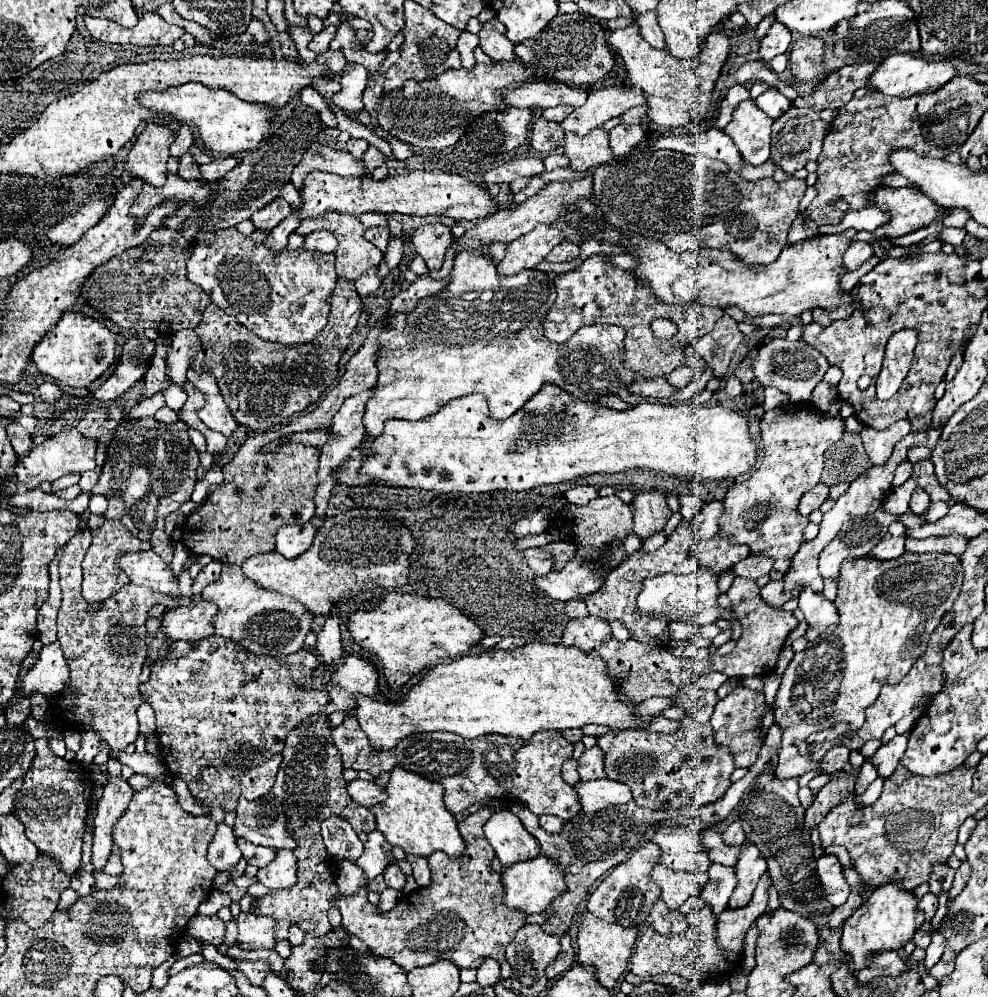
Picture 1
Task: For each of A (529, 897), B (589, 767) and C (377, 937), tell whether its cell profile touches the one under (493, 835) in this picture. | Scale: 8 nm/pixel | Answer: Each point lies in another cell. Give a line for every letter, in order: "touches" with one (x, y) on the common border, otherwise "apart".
A: touches (523, 861)
B: apart
C: touches (486, 837)

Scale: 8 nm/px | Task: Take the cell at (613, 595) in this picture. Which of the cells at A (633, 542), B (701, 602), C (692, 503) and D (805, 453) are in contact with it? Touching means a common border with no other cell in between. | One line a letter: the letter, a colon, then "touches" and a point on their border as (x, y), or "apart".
A: touches (631, 554)
B: touches (677, 573)
C: touches (695, 514)
D: touches (728, 537)

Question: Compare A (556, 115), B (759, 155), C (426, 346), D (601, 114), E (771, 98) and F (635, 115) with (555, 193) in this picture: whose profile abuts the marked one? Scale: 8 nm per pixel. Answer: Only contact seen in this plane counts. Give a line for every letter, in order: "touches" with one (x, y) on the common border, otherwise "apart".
A: apart
B: apart
C: touches (473, 249)
D: apart
E: apart
F: apart

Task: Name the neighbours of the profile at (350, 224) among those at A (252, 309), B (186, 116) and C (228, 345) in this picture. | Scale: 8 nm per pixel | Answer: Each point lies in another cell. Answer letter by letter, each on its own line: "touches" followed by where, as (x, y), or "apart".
A: touches (335, 265)
B: apart
C: touches (346, 278)

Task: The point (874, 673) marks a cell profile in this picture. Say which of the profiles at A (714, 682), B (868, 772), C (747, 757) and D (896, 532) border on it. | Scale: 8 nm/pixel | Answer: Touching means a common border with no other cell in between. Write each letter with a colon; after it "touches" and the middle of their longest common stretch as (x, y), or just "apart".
A: apart
B: apart
C: touches (774, 715)
D: touches (886, 559)

